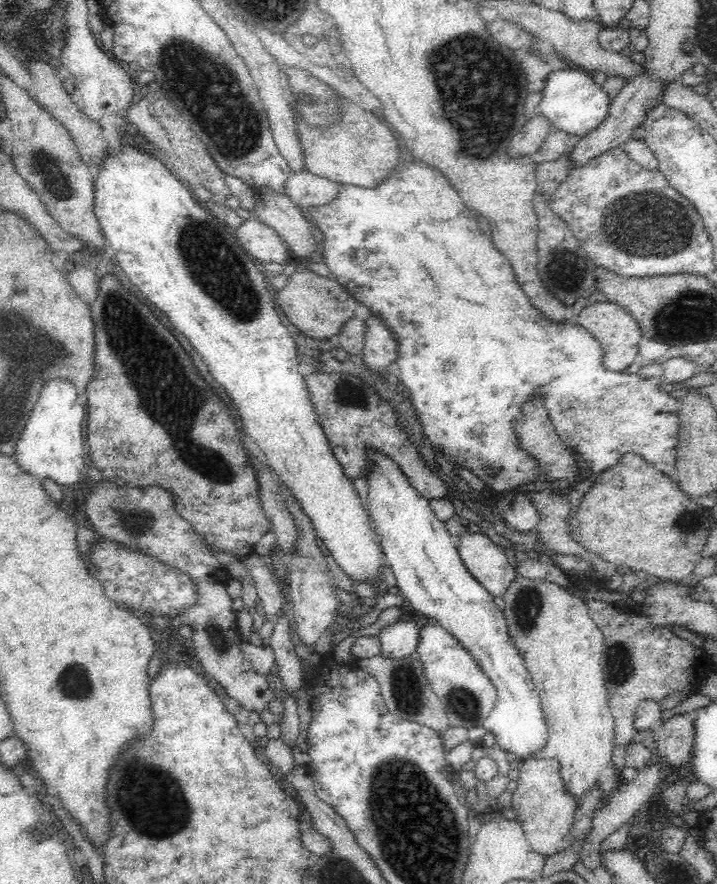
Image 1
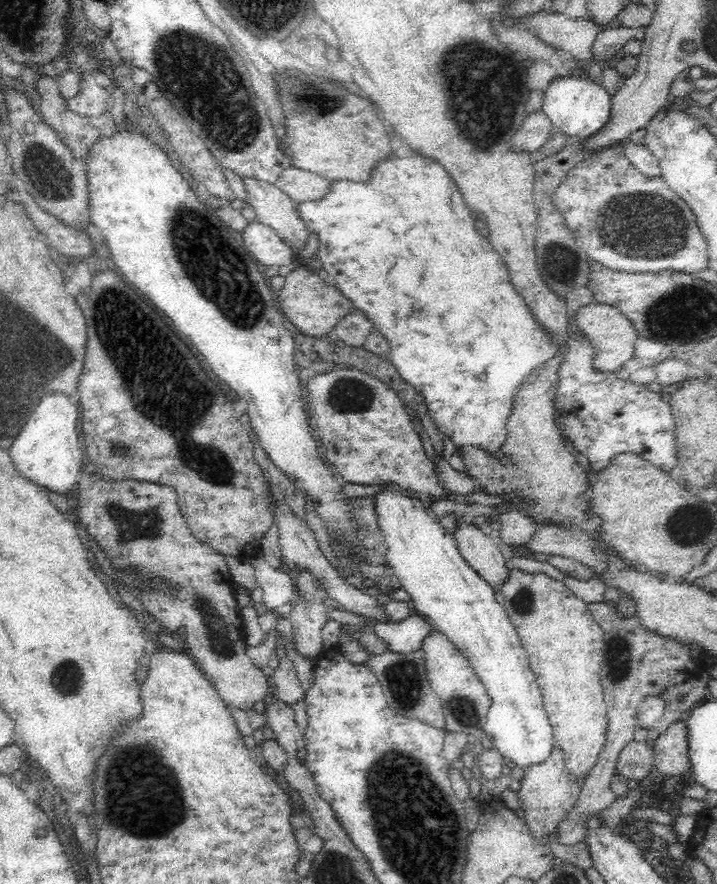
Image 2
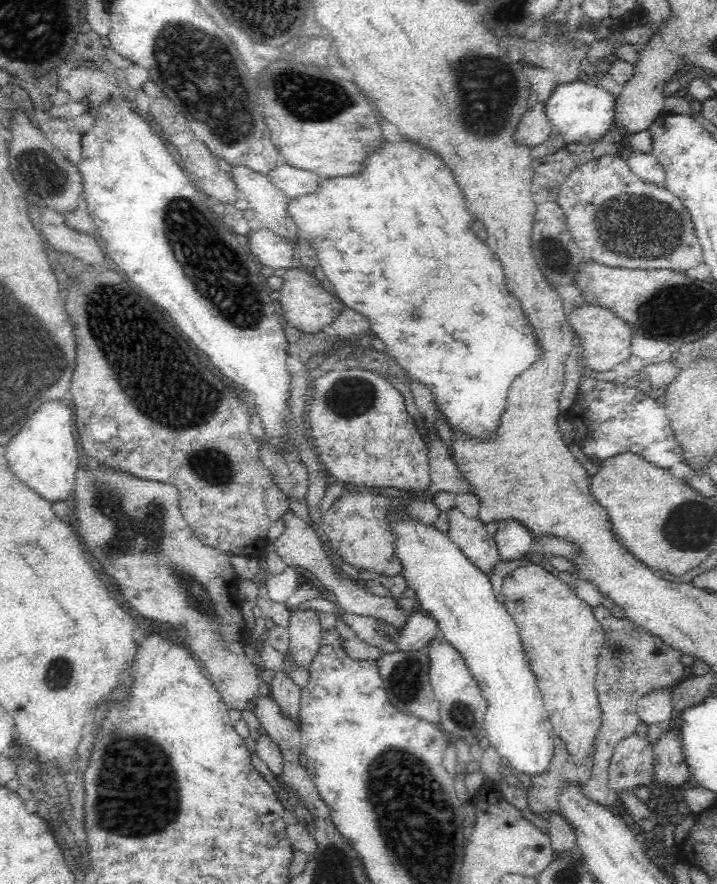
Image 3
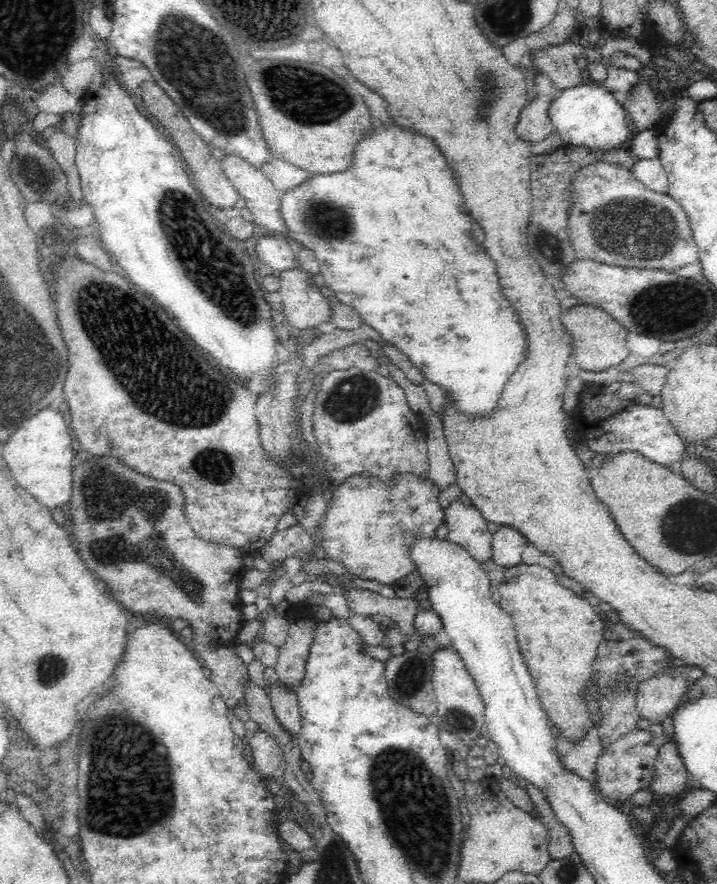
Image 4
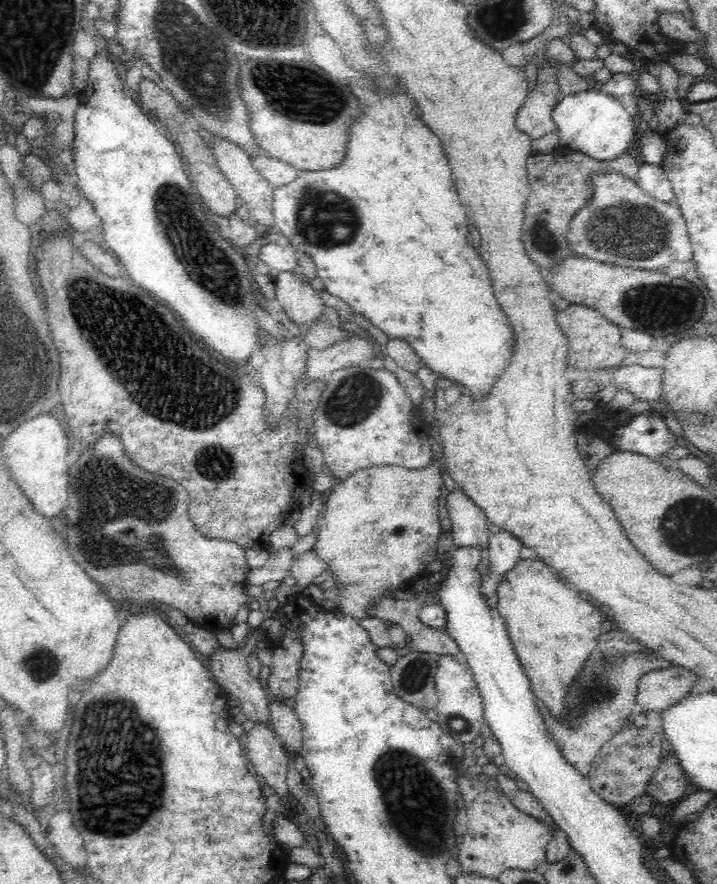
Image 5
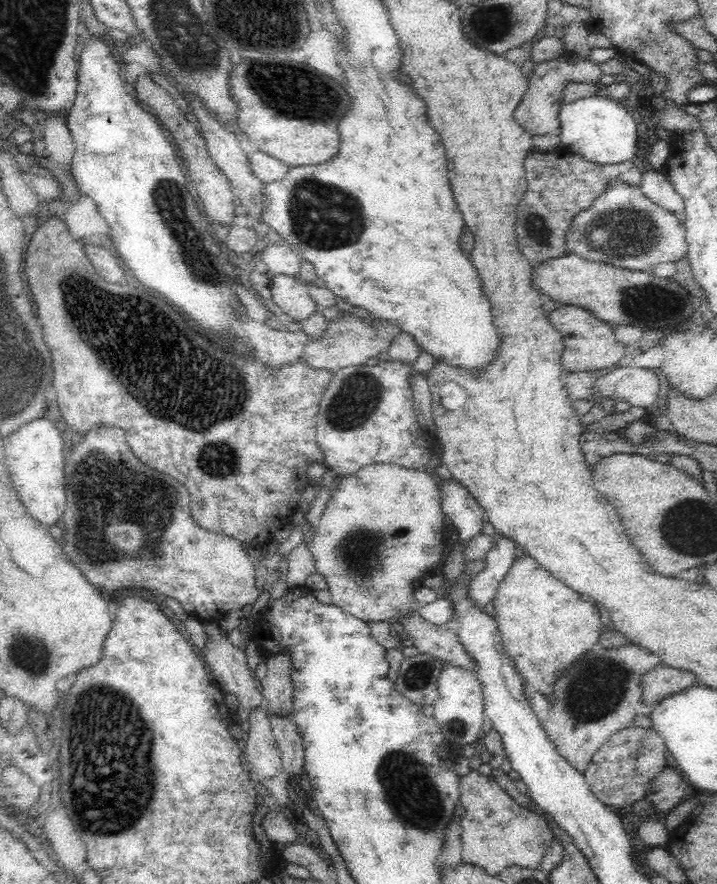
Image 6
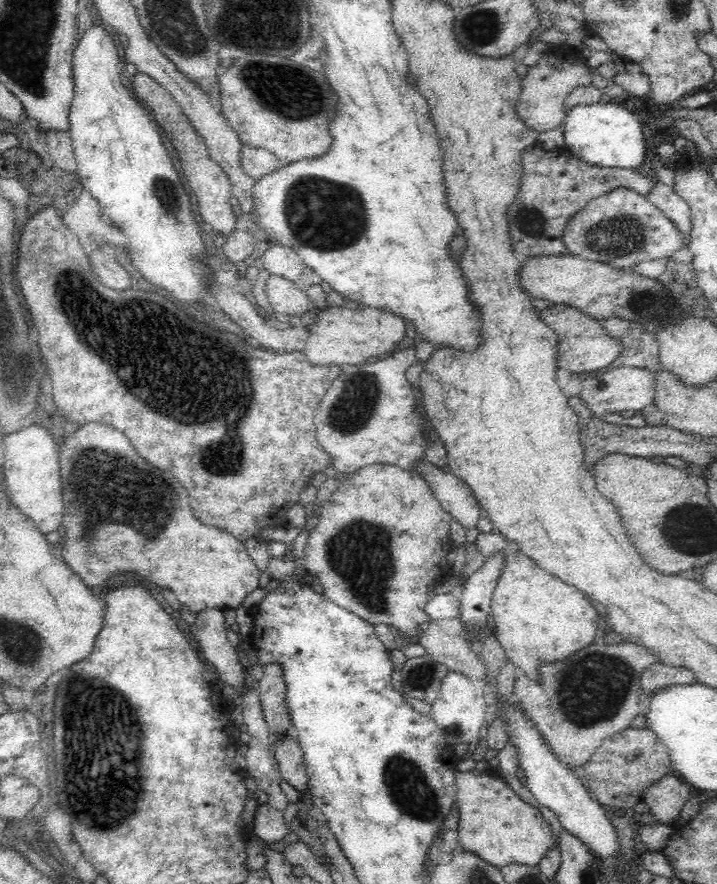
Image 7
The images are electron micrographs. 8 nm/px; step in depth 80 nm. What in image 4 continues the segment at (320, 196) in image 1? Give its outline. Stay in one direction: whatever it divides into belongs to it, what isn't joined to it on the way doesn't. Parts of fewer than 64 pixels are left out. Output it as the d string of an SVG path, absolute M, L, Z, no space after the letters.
M279 158L270 160L270 164L262 165L261 172L282 194L294 190L313 177L307 170L298 168Z

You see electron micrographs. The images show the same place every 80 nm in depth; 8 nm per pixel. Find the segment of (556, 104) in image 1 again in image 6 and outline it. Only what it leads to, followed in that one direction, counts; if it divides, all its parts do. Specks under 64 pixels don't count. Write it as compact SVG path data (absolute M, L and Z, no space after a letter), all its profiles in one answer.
M603 93L572 100L558 110L561 146L595 164L619 164L636 155L636 122L618 100Z

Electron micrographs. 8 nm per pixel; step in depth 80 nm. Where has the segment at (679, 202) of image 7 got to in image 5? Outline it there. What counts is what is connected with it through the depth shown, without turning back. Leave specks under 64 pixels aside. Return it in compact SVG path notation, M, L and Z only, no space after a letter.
M640 162L635 181L644 192L652 195L656 200L662 202L674 200L674 191L661 165Z

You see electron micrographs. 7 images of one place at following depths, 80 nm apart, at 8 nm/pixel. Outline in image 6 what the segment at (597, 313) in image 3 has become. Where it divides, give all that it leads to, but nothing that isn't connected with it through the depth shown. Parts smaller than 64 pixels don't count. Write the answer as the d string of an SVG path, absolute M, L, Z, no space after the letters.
M562 305L549 314L550 322L564 339L562 364L569 373L587 370L592 373L604 368L614 368L624 356L625 346L616 339L615 330L604 320L600 320L588 309L574 305Z

